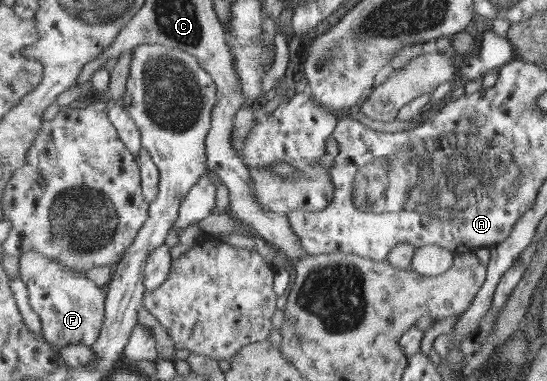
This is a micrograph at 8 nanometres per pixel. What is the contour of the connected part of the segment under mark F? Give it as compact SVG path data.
M33 250L20 257L19 276L29 289L33 309L41 316L45 346L56 349L72 345L92 347L99 340L106 313L104 287L85 278L76 268L66 267Z

